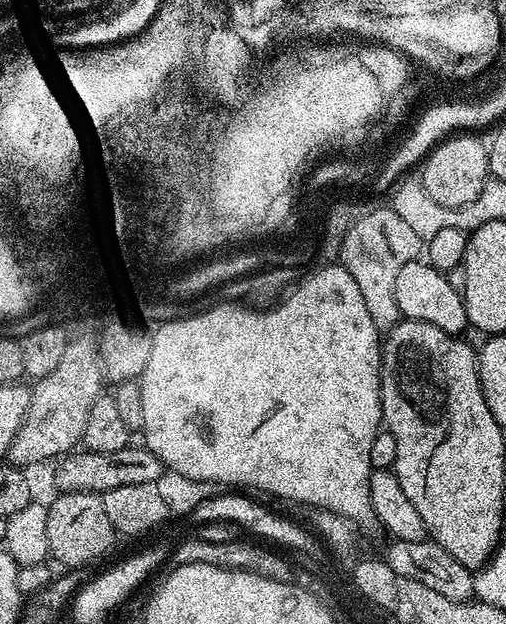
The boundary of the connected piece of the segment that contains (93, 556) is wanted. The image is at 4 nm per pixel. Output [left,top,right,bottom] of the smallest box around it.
[46,493,116,570]

